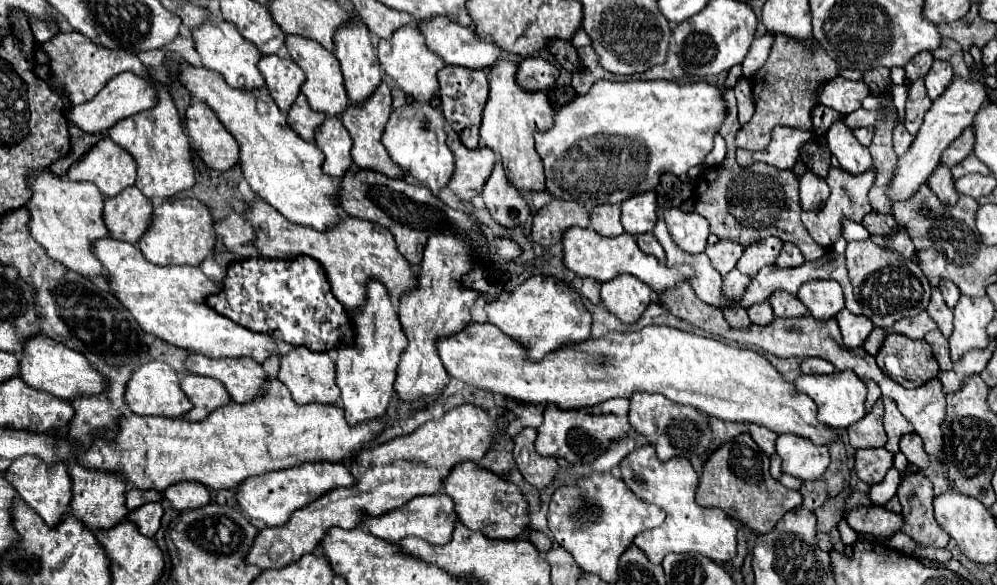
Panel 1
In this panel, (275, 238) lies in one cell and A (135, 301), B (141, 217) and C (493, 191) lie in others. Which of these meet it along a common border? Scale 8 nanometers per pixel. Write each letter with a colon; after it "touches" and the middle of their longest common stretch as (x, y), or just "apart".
A: apart
B: apart
C: apart

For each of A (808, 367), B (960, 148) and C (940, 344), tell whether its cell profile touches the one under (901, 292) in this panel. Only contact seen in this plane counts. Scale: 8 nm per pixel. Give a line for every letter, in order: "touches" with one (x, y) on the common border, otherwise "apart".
A: apart
B: apart
C: apart

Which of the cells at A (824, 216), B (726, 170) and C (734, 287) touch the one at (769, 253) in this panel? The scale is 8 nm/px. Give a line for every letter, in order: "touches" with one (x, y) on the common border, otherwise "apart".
A: apart
B: touches (765, 238)
C: touches (742, 273)

